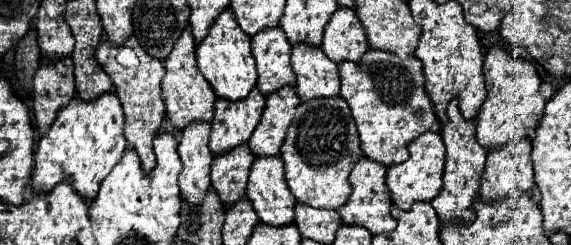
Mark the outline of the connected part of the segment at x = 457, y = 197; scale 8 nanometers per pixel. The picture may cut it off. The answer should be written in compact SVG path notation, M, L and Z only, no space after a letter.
M457 97L449 101L447 107L447 121L441 125L441 137L447 147L447 161L445 161L445 173L443 173L443 191L431 201L435 207L439 221L451 221L451 219L461 219L469 223L475 219L475 209L473 209L473 199L479 193L479 183L481 183L481 173L485 167L485 155L487 151L477 143L475 137L475 121L465 119L457 107Z

